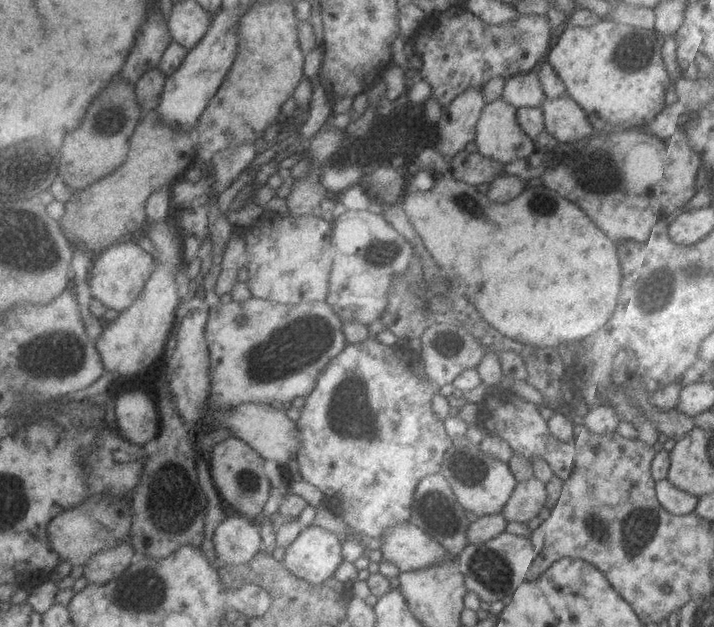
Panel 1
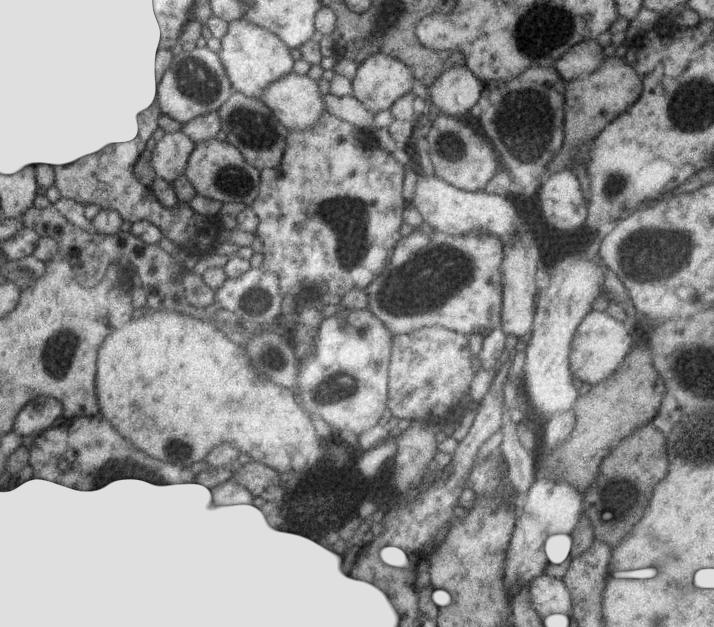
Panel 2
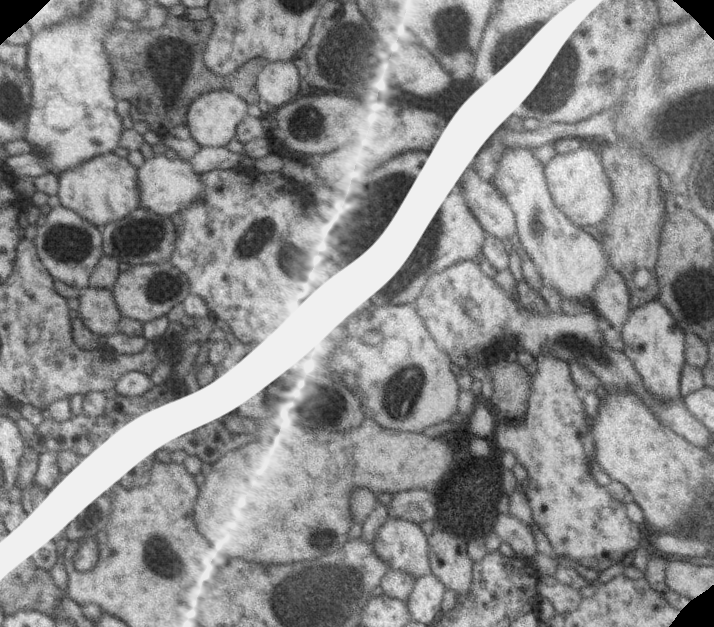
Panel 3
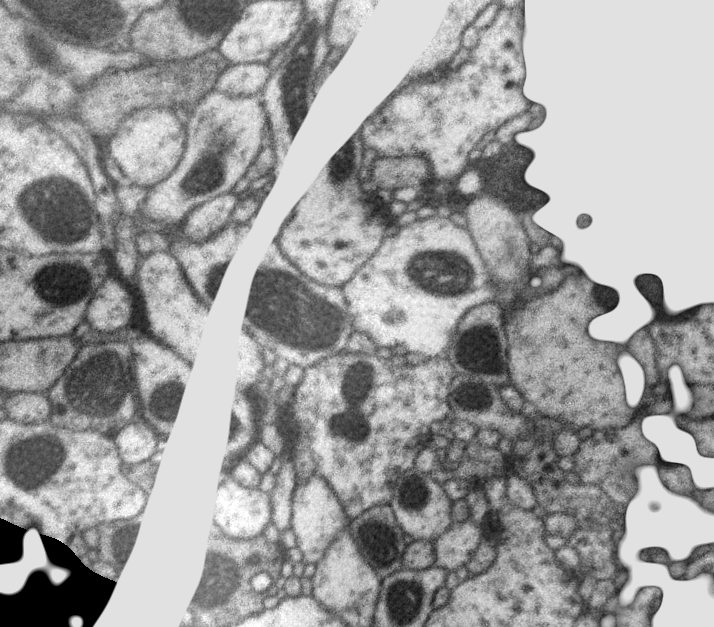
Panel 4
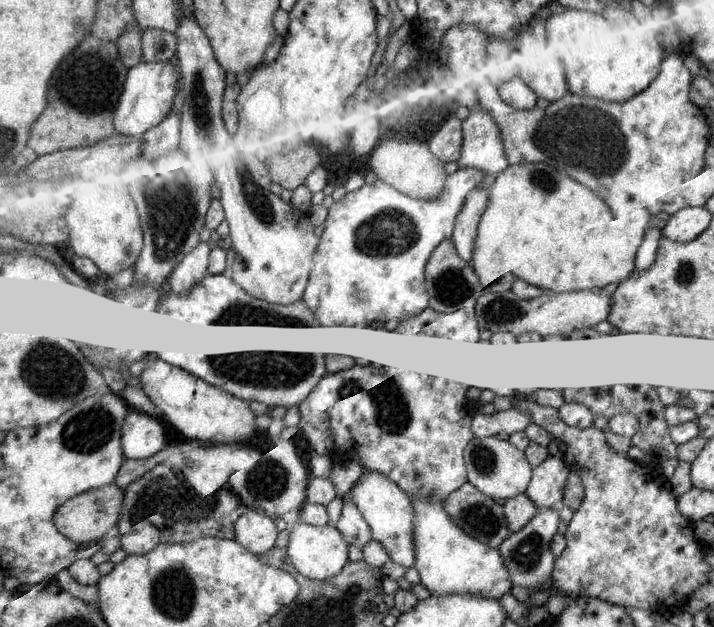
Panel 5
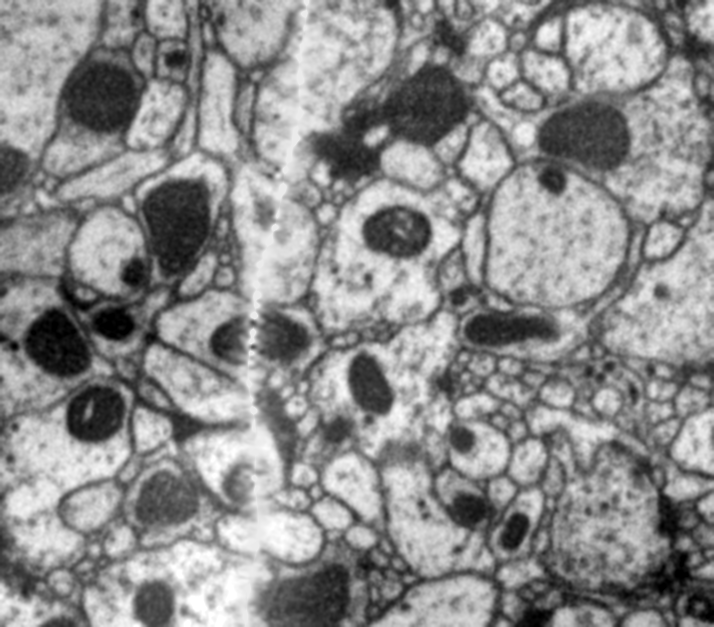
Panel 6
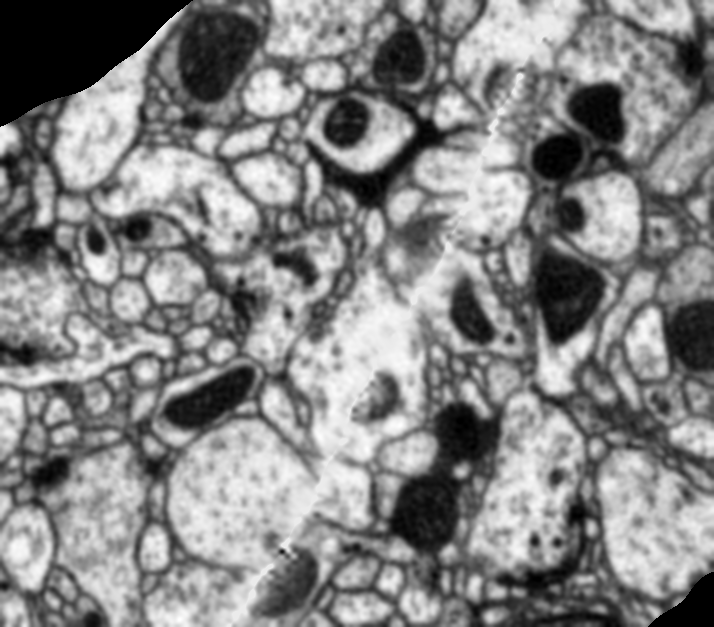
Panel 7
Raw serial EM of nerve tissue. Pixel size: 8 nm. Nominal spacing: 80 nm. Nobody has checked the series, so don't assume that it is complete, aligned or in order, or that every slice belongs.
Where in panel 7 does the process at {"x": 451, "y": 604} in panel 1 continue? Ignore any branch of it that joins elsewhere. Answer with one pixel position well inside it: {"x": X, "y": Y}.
{"x": 196, "y": 191}

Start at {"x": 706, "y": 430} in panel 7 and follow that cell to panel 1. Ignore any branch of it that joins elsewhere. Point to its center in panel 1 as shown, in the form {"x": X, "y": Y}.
{"x": 187, "y": 24}

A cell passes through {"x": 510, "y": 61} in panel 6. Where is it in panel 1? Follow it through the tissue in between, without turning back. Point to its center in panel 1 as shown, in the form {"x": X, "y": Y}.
{"x": 525, "y": 90}

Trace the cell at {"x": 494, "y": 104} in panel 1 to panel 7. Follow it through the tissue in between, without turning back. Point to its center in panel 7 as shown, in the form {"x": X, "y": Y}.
{"x": 345, "y": 501}

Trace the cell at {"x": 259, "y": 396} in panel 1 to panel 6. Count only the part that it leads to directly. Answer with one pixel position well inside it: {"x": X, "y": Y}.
{"x": 217, "y": 328}

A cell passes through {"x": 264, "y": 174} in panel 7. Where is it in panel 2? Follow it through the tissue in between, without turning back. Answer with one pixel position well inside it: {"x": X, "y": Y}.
{"x": 297, "y": 101}

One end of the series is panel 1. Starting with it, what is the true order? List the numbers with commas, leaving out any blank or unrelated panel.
1, 2, 3, 4, 5, 6, 7

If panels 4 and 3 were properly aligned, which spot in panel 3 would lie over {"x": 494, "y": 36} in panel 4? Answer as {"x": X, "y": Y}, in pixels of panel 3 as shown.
{"x": 614, "y": 513}

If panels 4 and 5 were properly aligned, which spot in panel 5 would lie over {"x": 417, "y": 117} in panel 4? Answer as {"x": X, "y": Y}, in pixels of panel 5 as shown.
{"x": 276, "y": 116}

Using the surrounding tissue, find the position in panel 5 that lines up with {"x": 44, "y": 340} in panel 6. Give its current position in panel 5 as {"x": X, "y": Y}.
{"x": 36, "y": 360}

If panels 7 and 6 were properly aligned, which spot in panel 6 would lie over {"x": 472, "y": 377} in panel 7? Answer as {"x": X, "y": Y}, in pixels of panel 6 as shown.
{"x": 308, "y": 184}

